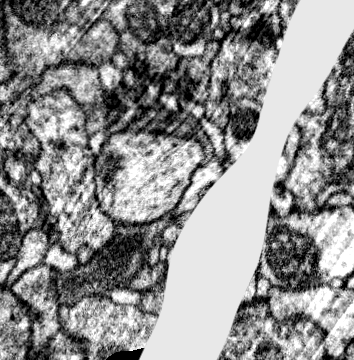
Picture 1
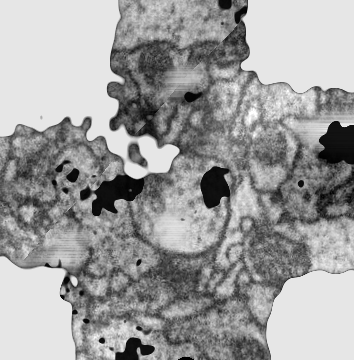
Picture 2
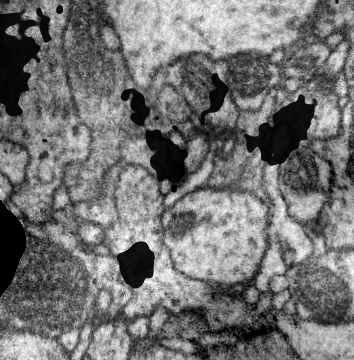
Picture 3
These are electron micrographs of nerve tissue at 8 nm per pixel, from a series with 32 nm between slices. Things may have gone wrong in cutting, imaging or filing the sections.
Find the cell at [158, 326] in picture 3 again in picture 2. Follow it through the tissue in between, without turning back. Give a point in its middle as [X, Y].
[120, 281]

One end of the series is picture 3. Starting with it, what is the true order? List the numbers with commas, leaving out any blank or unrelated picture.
3, 2, 1

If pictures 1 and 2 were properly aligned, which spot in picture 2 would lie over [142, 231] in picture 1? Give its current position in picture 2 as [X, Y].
[187, 263]

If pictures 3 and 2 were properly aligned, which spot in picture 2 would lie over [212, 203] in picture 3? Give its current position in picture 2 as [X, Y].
[182, 167]

